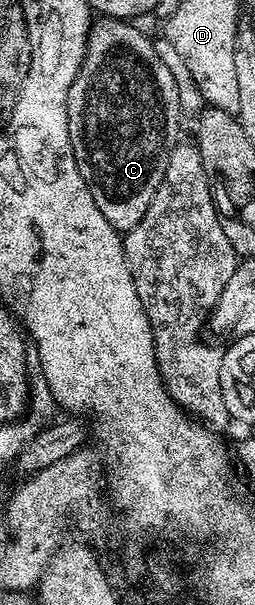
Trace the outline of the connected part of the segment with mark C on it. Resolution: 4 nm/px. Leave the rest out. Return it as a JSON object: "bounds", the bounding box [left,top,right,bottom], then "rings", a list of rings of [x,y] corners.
{"bounds":[67,18,181,234],"rings":[[[99,18],[91,25],[91,33],[87,36],[87,53],[83,59],[81,70],[77,78],[73,78],[73,86],[69,86],[67,95],[67,121],[69,122],[69,138],[73,146],[73,154],[77,166],[81,170],[81,178],[89,186],[93,194],[93,202],[97,202],[97,210],[109,218],[109,222],[120,234],[125,234],[137,222],[145,218],[145,210],[149,210],[149,202],[153,202],[153,194],[157,194],[157,186],[161,186],[161,178],[165,178],[165,166],[169,166],[169,154],[173,154],[175,145],[180,143],[179,136],[179,116],[181,109],[179,107],[179,95],[177,94],[177,82],[173,82],[173,74],[169,74],[165,62],[157,58],[157,50],[154,43],[141,30],[135,28],[134,23],[117,20],[114,18]]]}

